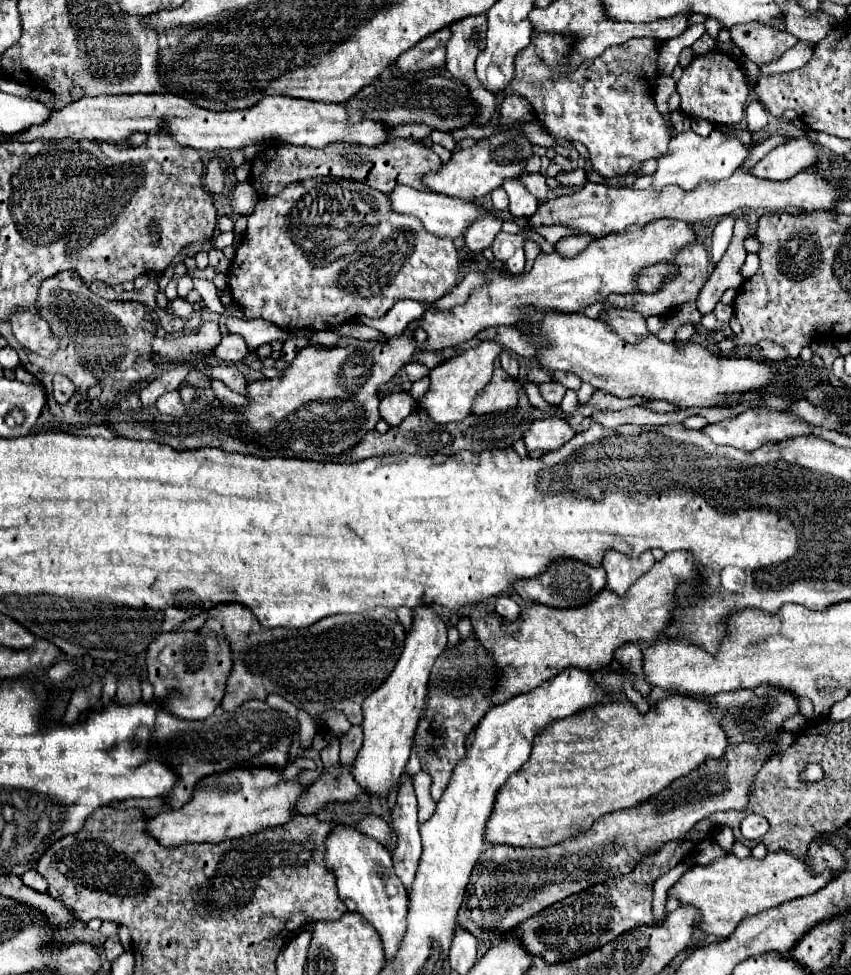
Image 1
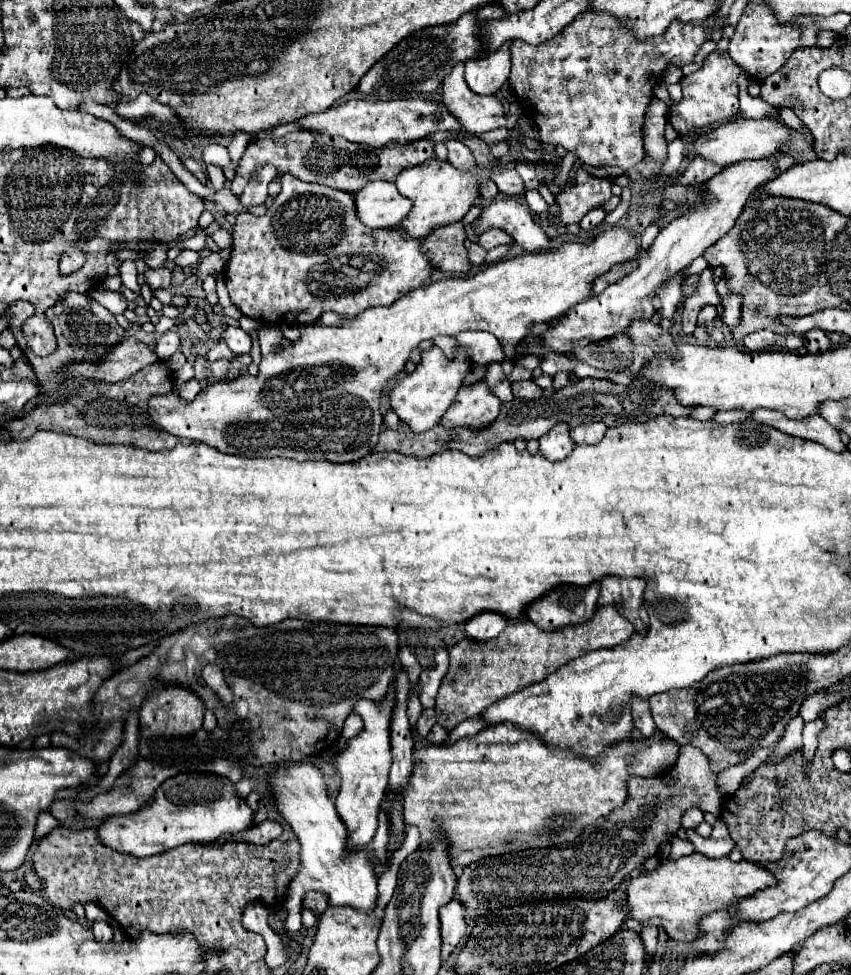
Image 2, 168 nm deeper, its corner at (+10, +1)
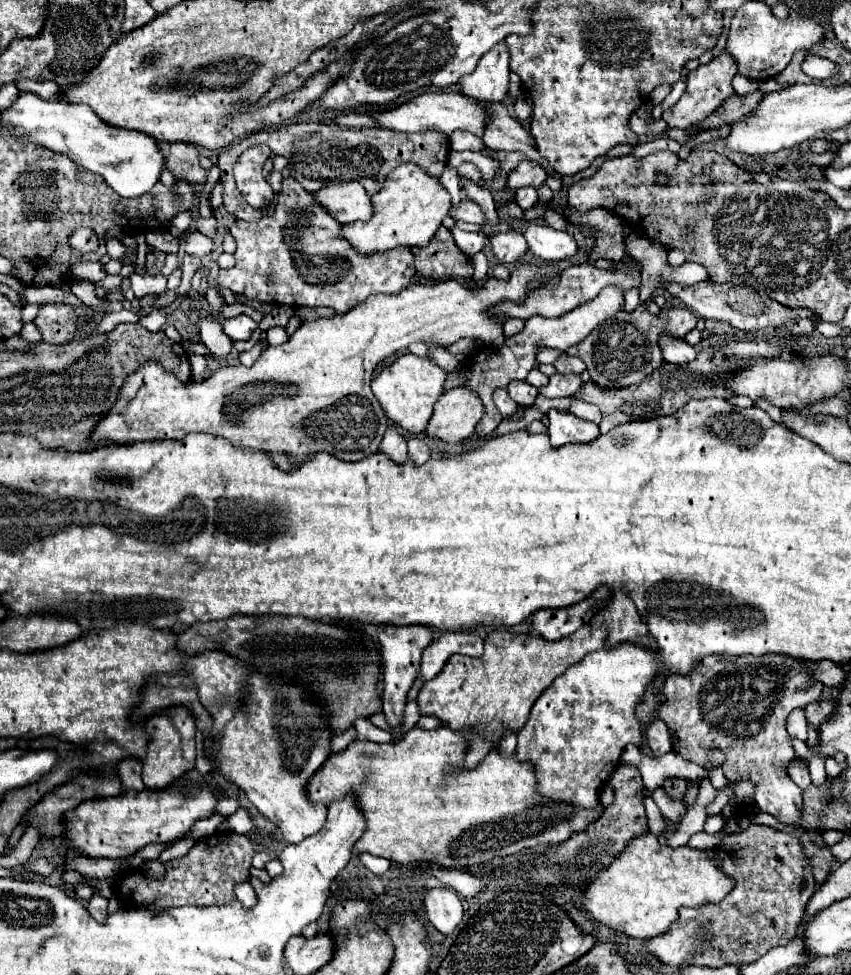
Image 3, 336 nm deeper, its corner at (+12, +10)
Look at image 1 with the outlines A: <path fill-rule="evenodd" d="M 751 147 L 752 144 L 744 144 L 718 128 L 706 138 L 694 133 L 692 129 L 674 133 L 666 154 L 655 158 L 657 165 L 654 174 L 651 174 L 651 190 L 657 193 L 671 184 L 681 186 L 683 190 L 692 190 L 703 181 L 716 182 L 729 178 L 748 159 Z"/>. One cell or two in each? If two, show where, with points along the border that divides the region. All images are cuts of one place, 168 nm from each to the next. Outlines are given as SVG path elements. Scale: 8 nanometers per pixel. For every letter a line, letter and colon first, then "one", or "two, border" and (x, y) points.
A: one

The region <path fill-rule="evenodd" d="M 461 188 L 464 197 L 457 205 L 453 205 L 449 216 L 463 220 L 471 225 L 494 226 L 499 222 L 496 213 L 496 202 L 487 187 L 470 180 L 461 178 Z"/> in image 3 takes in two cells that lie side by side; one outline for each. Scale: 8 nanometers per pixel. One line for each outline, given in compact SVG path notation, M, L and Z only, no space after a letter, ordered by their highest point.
M461 178L461 188L464 198L473 200L480 208L487 213L487 225L494 226L499 222L498 214L496 213L496 202L491 194L491 190L487 187L470 180L470 178Z
M464 197L457 205L452 206L449 216L453 219L468 222L471 225L487 225L487 213L484 212L484 209L480 208L480 205L473 200Z

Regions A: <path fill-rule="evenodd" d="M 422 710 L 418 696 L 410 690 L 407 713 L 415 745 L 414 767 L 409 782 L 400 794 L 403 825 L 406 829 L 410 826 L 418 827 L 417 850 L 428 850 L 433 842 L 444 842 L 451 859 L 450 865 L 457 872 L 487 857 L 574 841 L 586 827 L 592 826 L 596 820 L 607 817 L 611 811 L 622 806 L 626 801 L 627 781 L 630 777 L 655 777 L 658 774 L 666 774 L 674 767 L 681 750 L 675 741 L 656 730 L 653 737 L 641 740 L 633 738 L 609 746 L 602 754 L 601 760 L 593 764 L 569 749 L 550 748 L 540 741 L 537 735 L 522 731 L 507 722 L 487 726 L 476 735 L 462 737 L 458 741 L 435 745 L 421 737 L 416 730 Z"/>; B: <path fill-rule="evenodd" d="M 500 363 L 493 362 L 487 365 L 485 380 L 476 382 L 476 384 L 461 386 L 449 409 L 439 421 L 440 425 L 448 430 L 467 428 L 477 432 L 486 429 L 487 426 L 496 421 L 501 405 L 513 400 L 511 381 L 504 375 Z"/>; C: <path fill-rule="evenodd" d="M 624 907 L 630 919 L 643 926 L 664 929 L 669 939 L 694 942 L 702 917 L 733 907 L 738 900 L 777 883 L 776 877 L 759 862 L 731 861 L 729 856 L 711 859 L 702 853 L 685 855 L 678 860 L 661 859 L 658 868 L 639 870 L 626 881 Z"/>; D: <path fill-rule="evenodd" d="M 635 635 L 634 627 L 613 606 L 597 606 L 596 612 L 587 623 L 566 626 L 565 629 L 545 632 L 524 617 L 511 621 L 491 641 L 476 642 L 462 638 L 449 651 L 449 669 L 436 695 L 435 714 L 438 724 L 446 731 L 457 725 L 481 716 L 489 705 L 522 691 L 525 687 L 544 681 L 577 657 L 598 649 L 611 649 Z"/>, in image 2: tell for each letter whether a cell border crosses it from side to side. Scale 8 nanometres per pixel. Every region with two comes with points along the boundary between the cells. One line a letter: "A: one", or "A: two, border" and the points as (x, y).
A: one
B: two, border (485, 380), (489, 390), (502, 404)
C: one
D: one

